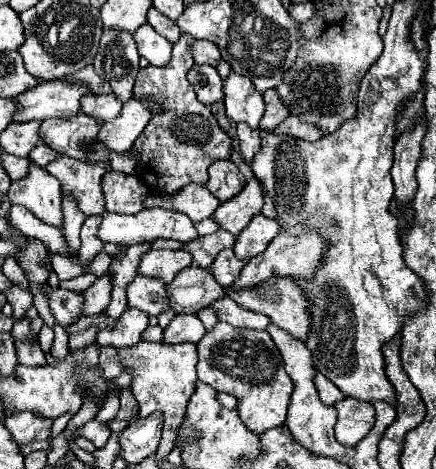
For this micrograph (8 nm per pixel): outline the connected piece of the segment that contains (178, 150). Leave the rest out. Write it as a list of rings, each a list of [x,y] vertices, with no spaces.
[[[182,35],[174,45],[174,55],[166,67],[140,69],[134,83],[134,97],[144,101],[152,109],[152,119],[136,139],[132,151],[136,151],[136,175],[154,191],[172,195],[188,183],[208,183],[208,167],[218,159],[230,159],[232,139],[220,129],[216,117],[206,105],[196,99],[186,73],[192,69],[192,55],[188,55],[190,35]]]

